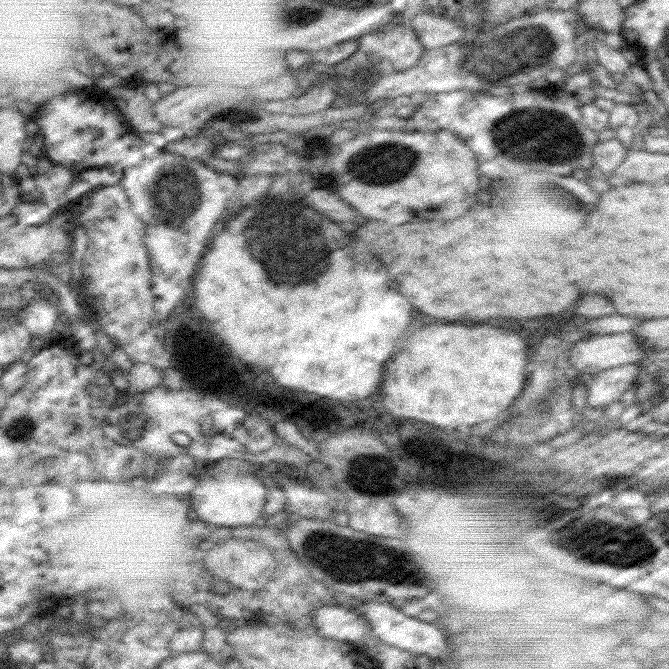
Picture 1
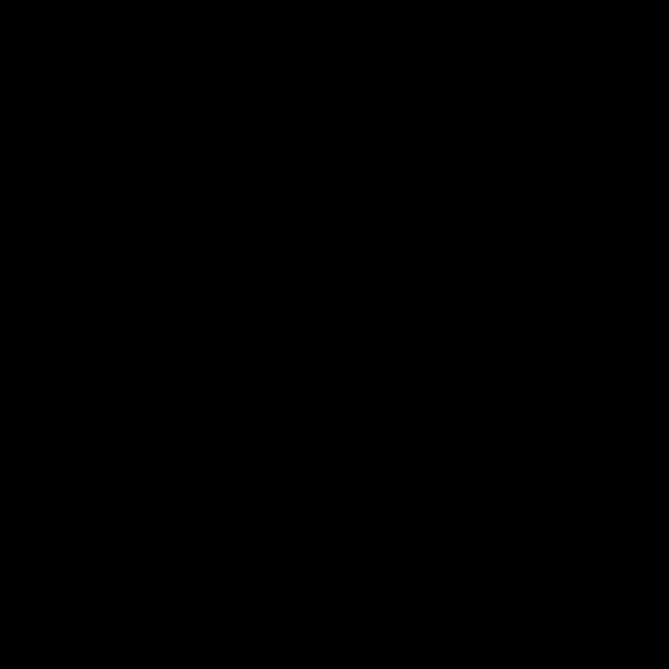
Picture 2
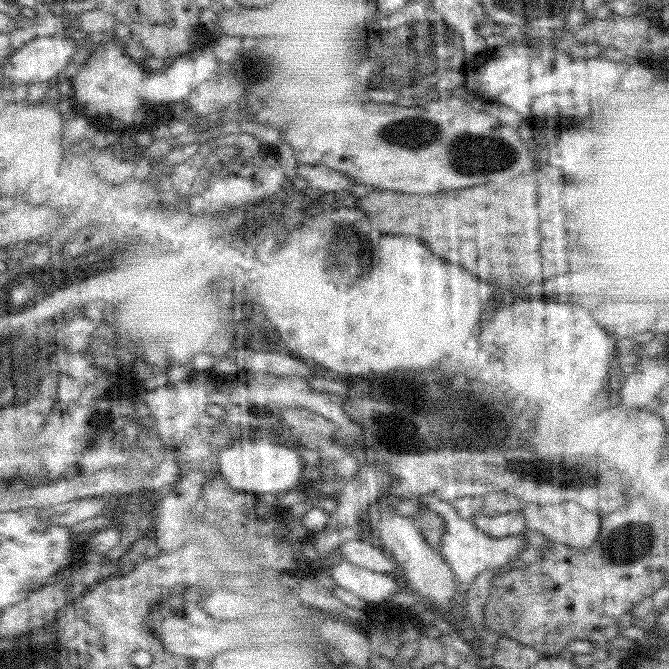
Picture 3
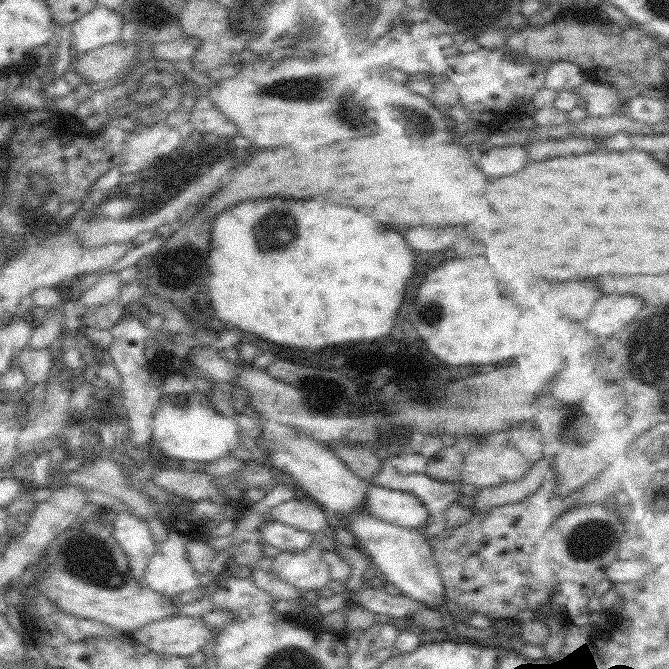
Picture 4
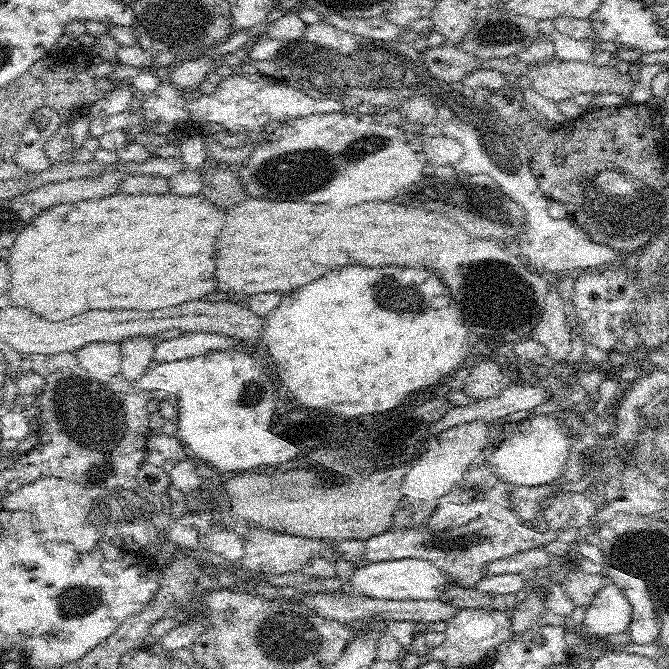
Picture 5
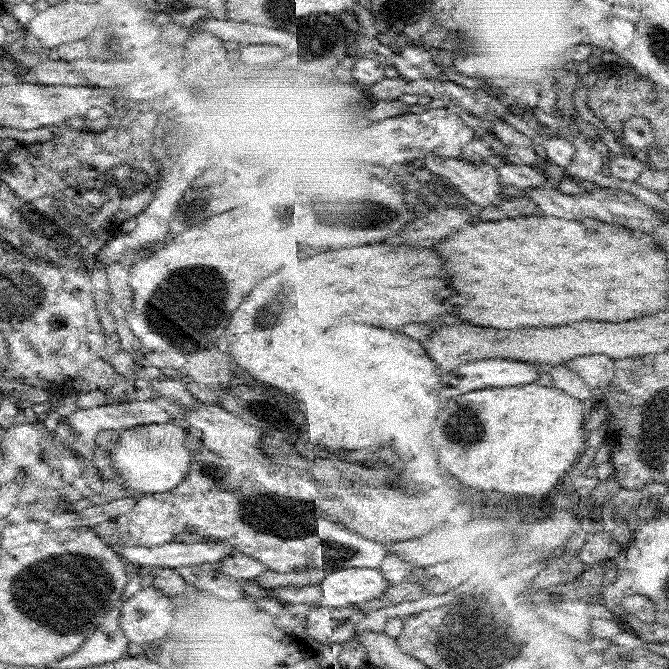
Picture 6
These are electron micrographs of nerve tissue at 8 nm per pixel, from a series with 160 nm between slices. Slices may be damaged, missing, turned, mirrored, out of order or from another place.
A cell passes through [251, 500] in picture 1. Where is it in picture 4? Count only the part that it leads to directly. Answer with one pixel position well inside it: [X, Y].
[200, 435]

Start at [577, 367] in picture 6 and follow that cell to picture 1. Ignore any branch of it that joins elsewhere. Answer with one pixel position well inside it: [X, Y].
[662, 334]

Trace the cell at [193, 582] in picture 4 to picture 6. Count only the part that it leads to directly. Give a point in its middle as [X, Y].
[146, 619]

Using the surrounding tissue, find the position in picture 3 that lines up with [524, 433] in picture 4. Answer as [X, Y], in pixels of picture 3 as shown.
[575, 473]

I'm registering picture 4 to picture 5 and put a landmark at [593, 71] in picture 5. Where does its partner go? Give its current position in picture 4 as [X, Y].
[43, 60]

